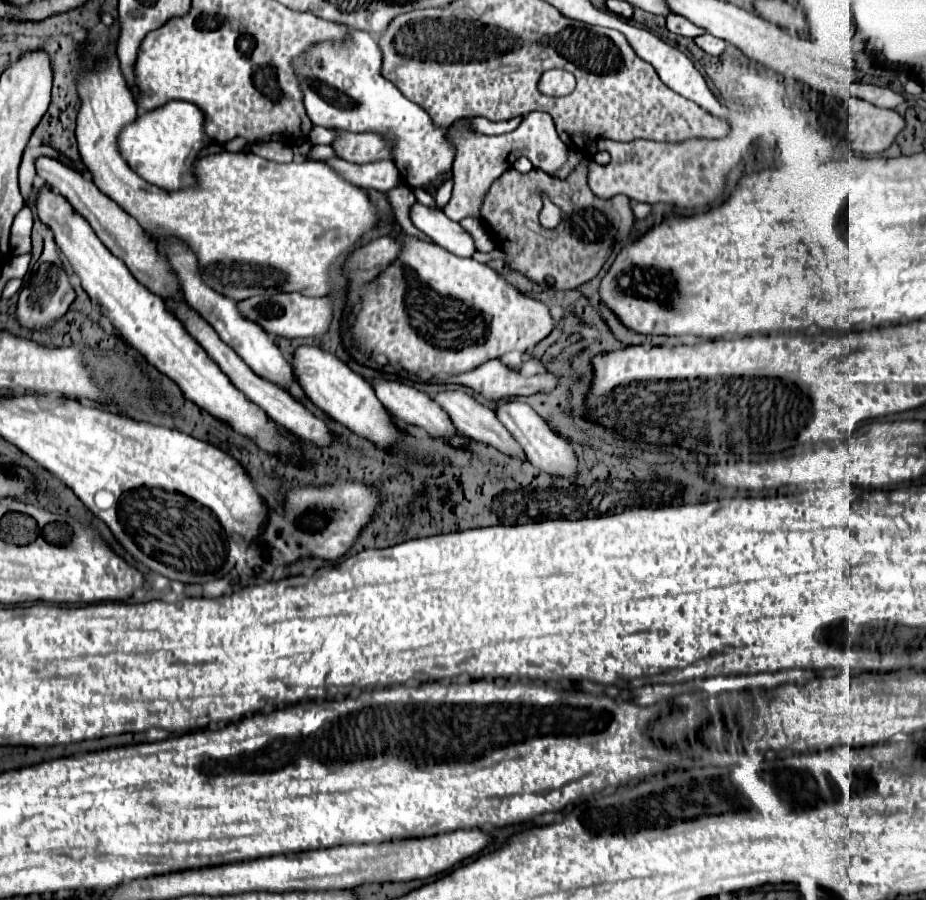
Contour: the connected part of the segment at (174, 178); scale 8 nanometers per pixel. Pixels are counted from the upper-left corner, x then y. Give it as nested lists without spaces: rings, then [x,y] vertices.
[[[168,101],[156,111],[152,109],[138,115],[132,125],[124,125],[118,137],[118,147],[130,169],[144,177],[144,181],[166,191],[176,191],[192,185],[194,177],[190,173],[190,163],[194,163],[198,153],[212,143],[202,129],[204,117],[196,105],[188,101]]]

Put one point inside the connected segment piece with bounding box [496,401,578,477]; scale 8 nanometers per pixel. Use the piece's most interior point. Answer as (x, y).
(548, 452)

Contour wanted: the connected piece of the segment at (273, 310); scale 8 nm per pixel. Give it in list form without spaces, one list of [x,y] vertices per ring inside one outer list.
[[[274,293],[274,295],[256,295],[250,299],[238,301],[240,311],[250,319],[256,321],[270,337],[314,337],[328,331],[332,321],[332,307],[326,297],[304,297],[300,293]]]

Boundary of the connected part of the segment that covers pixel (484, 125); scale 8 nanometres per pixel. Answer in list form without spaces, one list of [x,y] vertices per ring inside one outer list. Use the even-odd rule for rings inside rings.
[[[476,117],[470,121],[470,129],[480,131],[480,133],[488,133],[488,135],[502,135],[502,133],[514,131],[520,125],[520,121],[522,121],[522,117],[514,117],[508,121],[490,121],[484,117]]]

